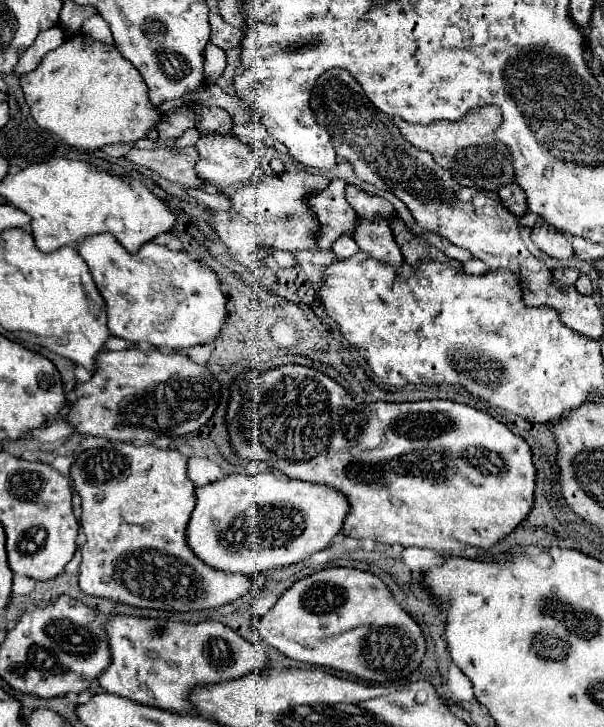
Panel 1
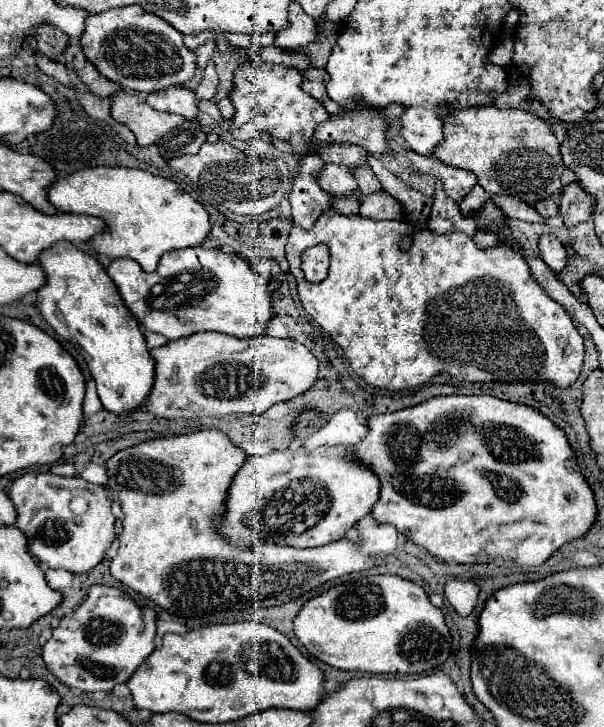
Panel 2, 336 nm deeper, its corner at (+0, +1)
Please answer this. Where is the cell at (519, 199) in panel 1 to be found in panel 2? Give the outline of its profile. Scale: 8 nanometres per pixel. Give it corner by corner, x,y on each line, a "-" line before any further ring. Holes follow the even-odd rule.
551,198
537,202
537,204
535,204
535,210
537,210
541,216
545,216
545,218
559,216
559,204
557,204
557,202
553,202

